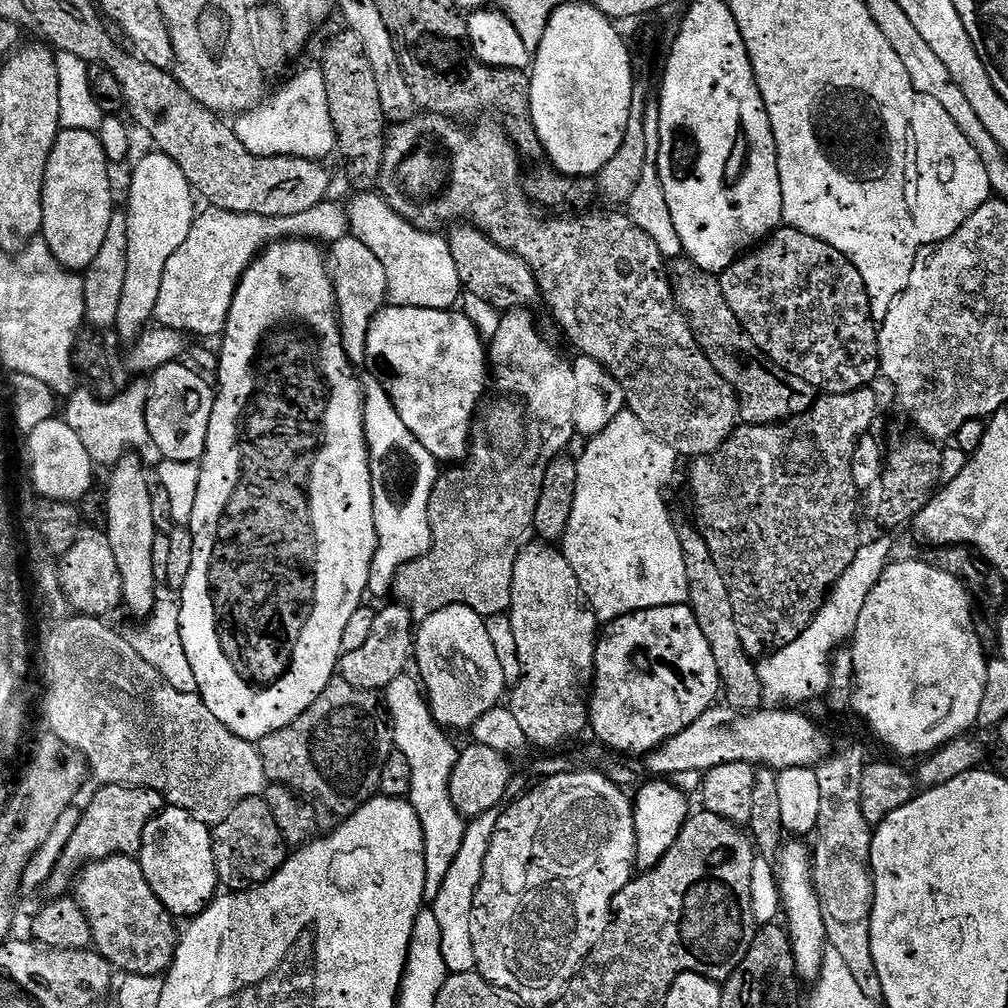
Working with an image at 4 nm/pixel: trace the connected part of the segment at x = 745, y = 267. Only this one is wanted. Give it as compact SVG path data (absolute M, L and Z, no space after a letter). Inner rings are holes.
M781 226L768 237L766 242L741 256L739 260L735 260L725 272L719 273L719 278L722 294L726 294L726 302L730 306L730 310L734 310L734 318L738 318L744 332L750 334L750 338L754 338L756 345L768 355L769 360L774 361L777 368L785 368L790 374L802 378L802 382L810 382L810 386L816 389L817 393L829 396L846 394L859 388L875 385L876 376L878 380L881 375L880 338L877 321L872 319L872 307L866 290L866 282L862 282L862 274L858 274L856 267L841 252L834 250L834 246L830 246L810 234L802 234L802 230L797 228Z

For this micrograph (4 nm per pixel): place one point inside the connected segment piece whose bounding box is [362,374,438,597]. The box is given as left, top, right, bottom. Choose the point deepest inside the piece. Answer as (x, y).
(404, 473)

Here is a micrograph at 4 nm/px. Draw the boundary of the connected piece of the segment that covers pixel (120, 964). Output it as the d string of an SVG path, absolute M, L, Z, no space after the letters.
M111 856L87 865L79 873L74 884L74 898L82 906L92 930L92 942L95 951L108 959L113 969L129 976L160 976L172 967L178 943L177 921L168 913L166 906L158 902L158 894L150 890L146 874L142 874L139 859L131 856Z

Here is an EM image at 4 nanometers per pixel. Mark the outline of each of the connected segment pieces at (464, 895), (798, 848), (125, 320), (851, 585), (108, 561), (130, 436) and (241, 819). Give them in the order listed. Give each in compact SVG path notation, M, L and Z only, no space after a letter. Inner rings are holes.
M493 810L481 816L471 817L467 821L462 838L462 850L458 850L454 863L446 873L446 882L442 882L442 890L438 890L438 898L430 910L438 918L438 926L442 929L442 962L446 962L449 973L475 972L474 942L470 938L470 914L474 894L482 882L482 870L486 866L486 854L490 850L490 842L496 833L496 823L500 821L500 812Z
M785 843L778 853L775 871L776 879L779 880L782 916L783 919L788 919L786 931L792 939L796 974L801 981L815 982L820 977L824 951L829 947L826 926L822 922L822 906L818 902L818 894L812 881L812 852L809 845L807 848L804 844Z
M152 150L136 164L132 172L132 185L128 188L128 245L126 246L126 282L122 285L122 302L118 305L118 318L114 325L127 342L143 335L146 326L153 323L158 306L158 293L162 290L162 274L174 250L186 242L192 224L198 215L197 197L186 174L166 153Z
M876 540L873 544L861 543L854 562L850 562L846 574L838 578L828 593L828 599L812 619L812 625L796 639L792 647L783 648L781 652L774 652L759 661L758 671L764 687L764 699L769 705L796 706L829 691L833 655L843 645L840 644L843 640L844 643L851 641L858 626L858 614L862 614L866 598L870 598L870 590L874 590L878 578L882 578L884 569L893 559L891 556L892 544L888 540Z
M81 527L80 537L62 553L58 563L60 585L73 613L104 618L107 617L107 612L121 607L124 599L122 574L118 574L118 561L114 559L114 550L110 550L107 531Z
M129 383L127 388L111 398L101 398L91 390L83 391L73 391L67 397L69 400L66 419L74 430L74 434L82 438L82 446L86 446L93 465L116 465L121 456L129 455L131 448L128 447L131 444L137 448L133 449L140 454L153 451L152 439L144 417L144 404L148 401L148 390L143 383Z
M260 796L243 800L230 810L224 821L212 828L212 845L218 878L229 893L247 892L265 884L290 855L290 845L282 838L282 830L278 830L278 822L274 822L270 806Z

